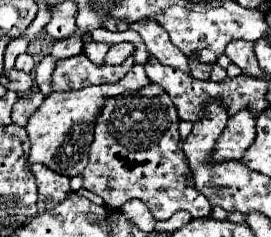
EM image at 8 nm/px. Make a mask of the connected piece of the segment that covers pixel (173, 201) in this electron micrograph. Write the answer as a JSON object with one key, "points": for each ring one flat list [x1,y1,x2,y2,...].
{"points":[[149,84,137,92,125,92,119,96,105,98,101,114,95,120,95,134,93,144,89,150,89,164,83,170,83,186,101,196,107,206,119,208,125,200,139,198,147,204,151,214,157,220,171,218,177,210,187,210,193,218,205,218,211,214,209,200,197,192,195,184,189,182,191,170,187,164,187,158,181,150,181,136,179,136,179,116,175,112,175,106,171,104,171,98,163,88,157,84]]}

